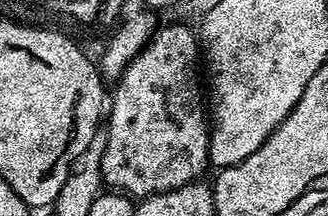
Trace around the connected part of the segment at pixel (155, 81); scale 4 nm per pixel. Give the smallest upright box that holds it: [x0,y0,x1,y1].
[102,26,211,200]

